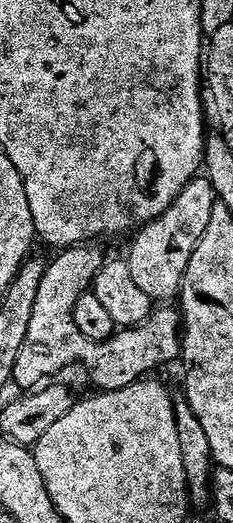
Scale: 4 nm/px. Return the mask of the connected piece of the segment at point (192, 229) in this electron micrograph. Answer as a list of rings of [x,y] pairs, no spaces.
[[[196,175],[180,190],[176,199],[163,213],[147,221],[133,234],[135,237],[130,245],[128,264],[132,279],[136,287],[140,287],[140,291],[144,291],[151,299],[179,296],[182,280],[188,267],[188,259],[192,259],[192,251],[196,251],[196,243],[200,243],[200,235],[204,235],[204,227],[208,227],[208,215],[212,215],[215,200],[214,188],[210,180],[205,175]]]

